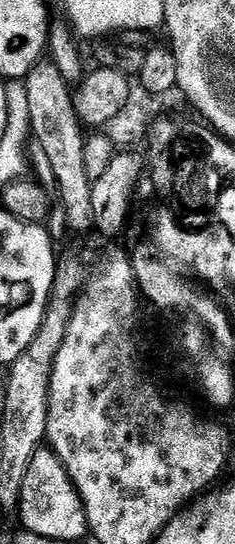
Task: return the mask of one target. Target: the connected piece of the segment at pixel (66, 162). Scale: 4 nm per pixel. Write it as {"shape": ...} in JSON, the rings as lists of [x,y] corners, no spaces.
{"shape":[[[44,60],[33,67],[25,85],[28,92],[31,133],[34,141],[39,141],[39,146],[51,165],[54,181],[57,184],[73,182],[73,188],[79,190],[81,180],[77,180],[77,162],[85,162],[85,126],[75,111],[76,99],[73,97],[72,87],[62,78],[59,67],[51,60]]]}

